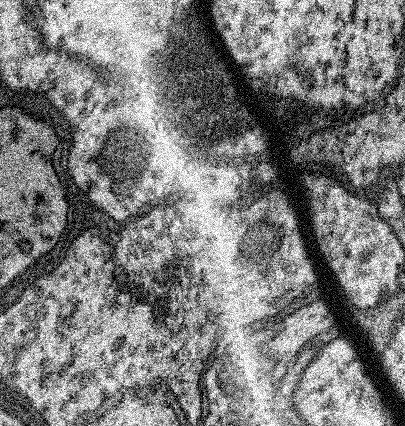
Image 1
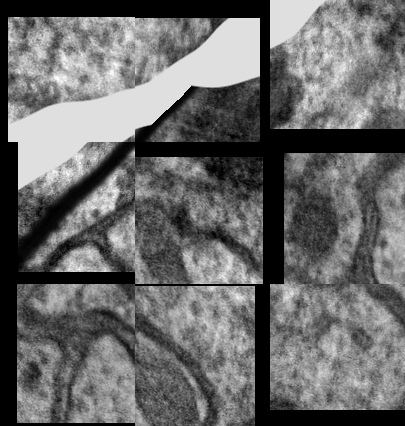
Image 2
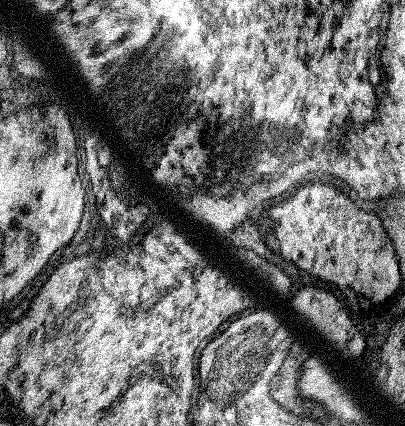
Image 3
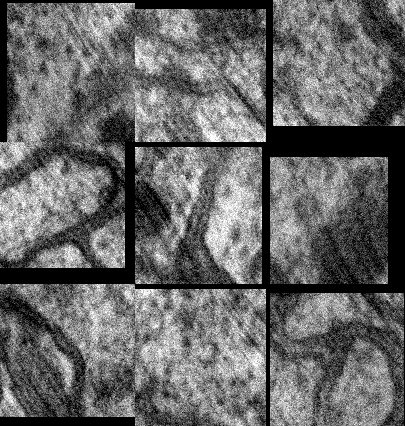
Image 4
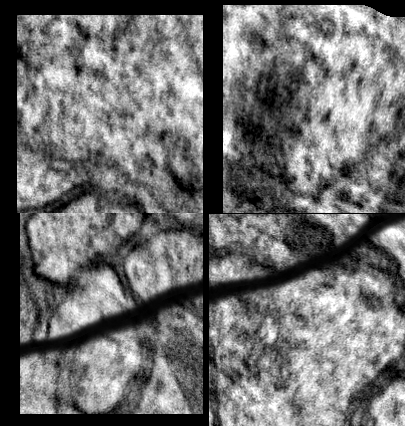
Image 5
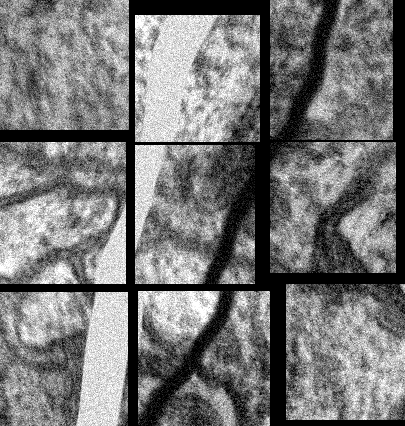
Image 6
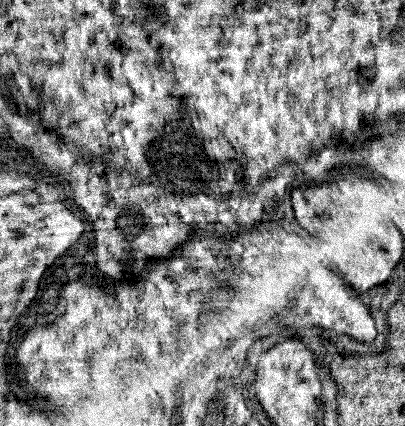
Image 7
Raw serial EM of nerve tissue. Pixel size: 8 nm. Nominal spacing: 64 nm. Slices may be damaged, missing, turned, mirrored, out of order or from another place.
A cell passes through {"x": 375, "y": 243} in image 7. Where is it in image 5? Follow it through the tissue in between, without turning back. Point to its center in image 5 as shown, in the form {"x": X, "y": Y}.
{"x": 93, "y": 213}

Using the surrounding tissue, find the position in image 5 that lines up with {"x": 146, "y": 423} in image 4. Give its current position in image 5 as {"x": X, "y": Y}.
{"x": 45, "y": 159}

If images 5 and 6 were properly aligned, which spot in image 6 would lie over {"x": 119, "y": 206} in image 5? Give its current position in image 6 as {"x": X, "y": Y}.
{"x": 95, "y": 190}

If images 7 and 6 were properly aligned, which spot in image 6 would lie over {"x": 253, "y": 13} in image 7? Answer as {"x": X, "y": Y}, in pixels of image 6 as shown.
{"x": 143, "y": 50}

